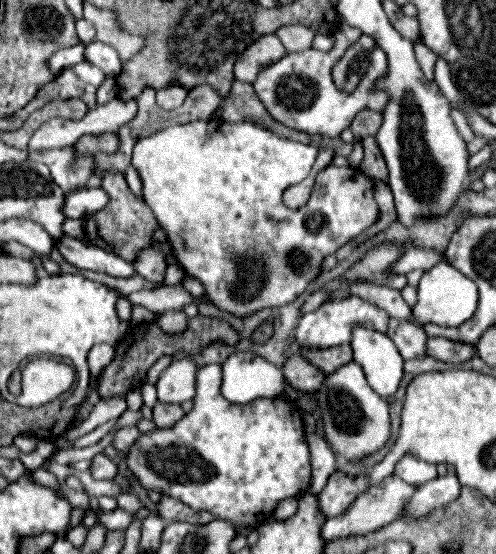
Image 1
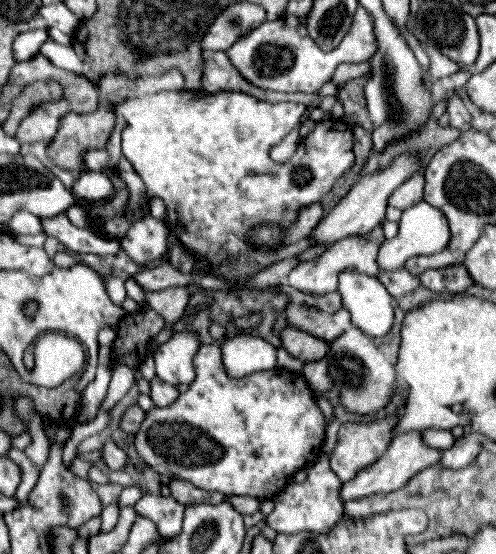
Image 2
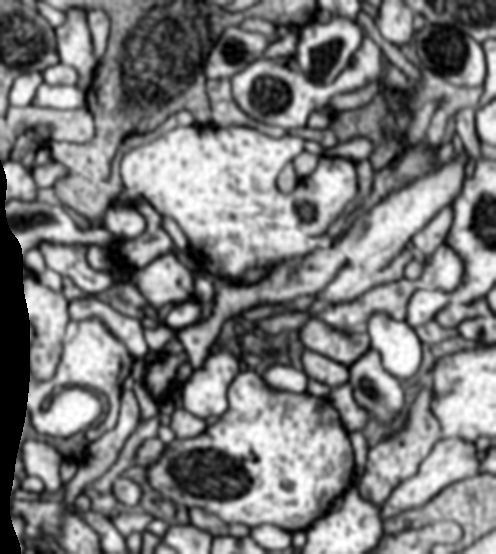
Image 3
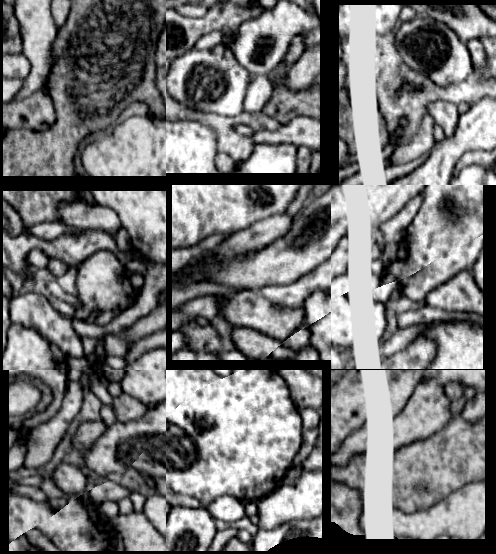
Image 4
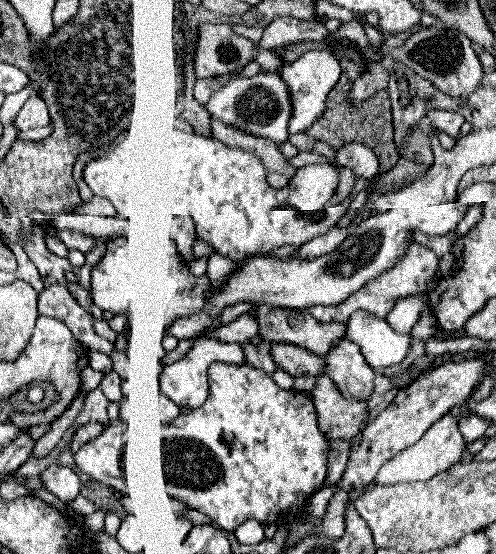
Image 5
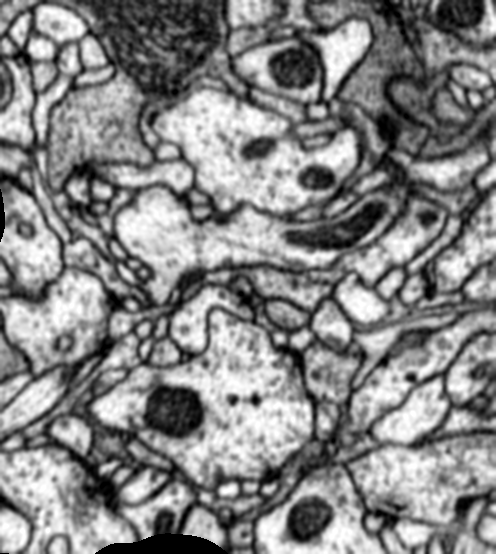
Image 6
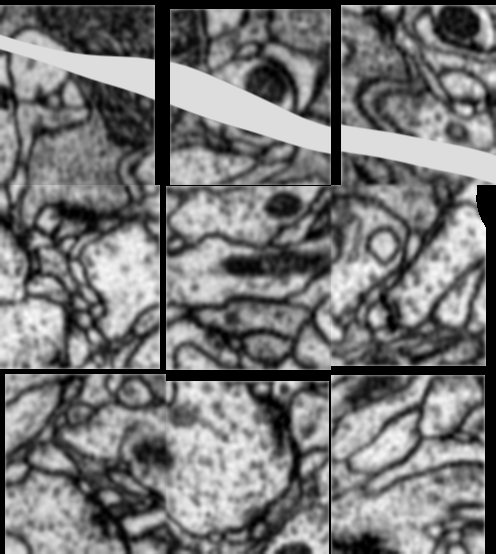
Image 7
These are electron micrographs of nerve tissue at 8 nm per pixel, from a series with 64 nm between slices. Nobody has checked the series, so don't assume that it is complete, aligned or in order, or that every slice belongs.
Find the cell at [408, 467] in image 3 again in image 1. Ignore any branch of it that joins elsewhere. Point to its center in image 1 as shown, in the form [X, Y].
[341, 490]

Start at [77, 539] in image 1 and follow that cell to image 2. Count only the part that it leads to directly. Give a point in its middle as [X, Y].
[110, 516]

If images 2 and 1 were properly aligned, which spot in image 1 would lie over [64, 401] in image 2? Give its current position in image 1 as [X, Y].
[46, 418]

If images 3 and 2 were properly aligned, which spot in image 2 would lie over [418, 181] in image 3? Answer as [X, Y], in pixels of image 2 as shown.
[403, 144]

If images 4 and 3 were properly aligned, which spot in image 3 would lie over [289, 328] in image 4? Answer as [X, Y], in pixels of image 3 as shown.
[348, 349]

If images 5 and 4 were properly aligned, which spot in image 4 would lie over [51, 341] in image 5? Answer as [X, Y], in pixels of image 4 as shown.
[23, 352]

